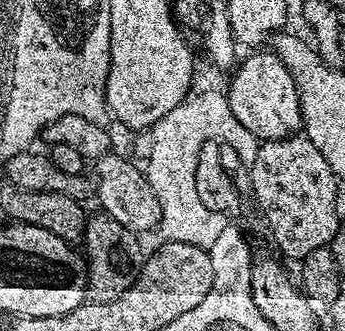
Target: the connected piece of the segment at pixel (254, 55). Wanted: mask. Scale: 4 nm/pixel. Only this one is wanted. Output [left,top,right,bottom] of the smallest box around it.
[228,52,302,142]

